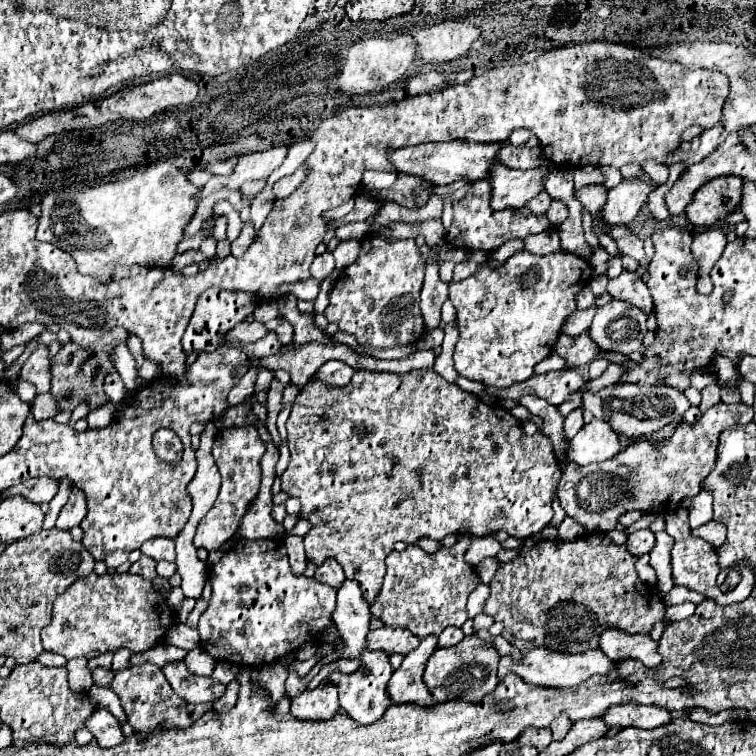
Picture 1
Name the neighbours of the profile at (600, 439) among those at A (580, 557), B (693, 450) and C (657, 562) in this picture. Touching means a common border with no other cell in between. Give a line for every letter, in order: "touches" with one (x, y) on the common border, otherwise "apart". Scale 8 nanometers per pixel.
A: apart
B: touches (568, 450)
C: apart

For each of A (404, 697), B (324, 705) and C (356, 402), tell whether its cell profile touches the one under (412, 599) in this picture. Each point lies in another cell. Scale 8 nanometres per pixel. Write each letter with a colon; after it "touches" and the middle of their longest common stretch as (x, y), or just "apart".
A: touches (429, 635)
B: apart
C: touches (383, 577)

